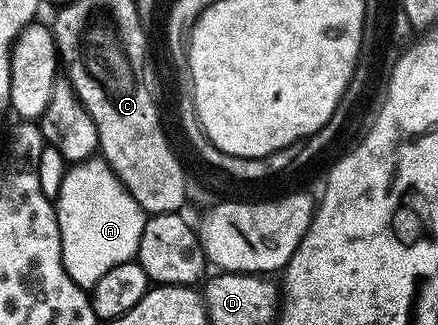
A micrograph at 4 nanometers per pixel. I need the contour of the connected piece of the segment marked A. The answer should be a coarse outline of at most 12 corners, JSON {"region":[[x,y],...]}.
{"region":[[103,157],[68,168],[62,264],[90,288],[135,259],[146,211]]}

